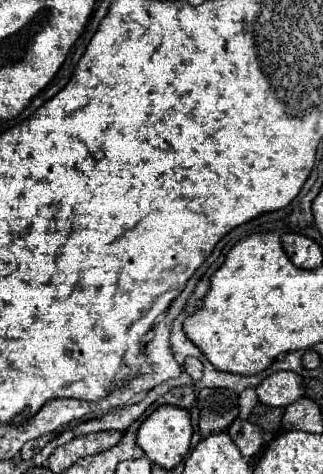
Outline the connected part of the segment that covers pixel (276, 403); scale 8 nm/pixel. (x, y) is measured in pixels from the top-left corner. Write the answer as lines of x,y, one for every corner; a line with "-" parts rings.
277,371
257,385
259,401
269,407
287,407
303,397
303,379
293,371

